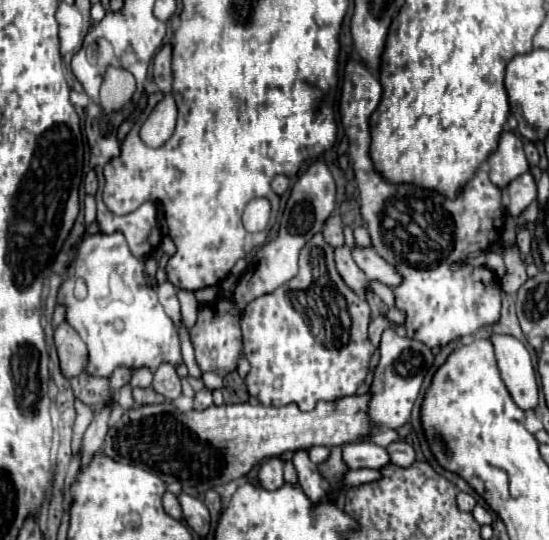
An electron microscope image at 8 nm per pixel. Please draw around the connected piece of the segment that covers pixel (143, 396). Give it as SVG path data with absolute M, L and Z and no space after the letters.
M133 388L133 398L137 404L161 404L165 400L153 388Z

